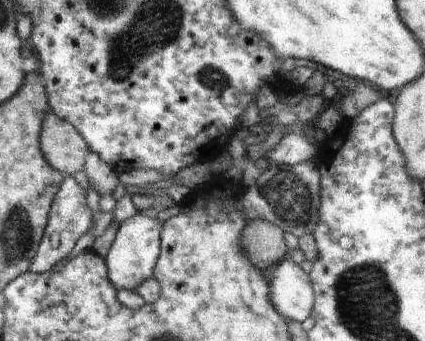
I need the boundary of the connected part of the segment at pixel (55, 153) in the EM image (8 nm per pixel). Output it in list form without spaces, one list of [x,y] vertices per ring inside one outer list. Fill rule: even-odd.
[[[52,109],[45,114],[40,141],[41,151],[54,170],[71,177],[83,172],[91,149],[77,127]]]

